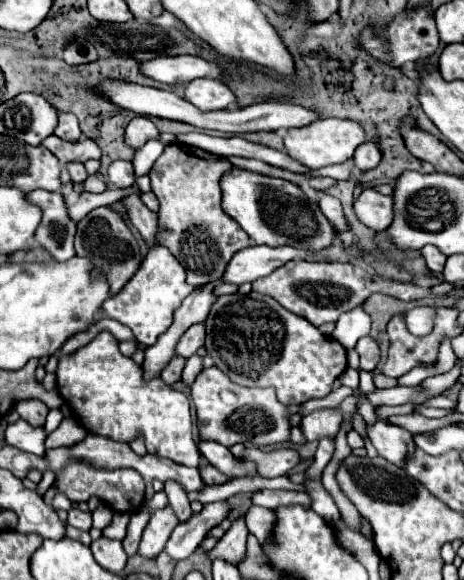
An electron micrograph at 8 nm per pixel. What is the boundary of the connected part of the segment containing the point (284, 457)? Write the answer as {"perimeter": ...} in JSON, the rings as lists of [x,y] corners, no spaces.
{"perimeter":[[[247,447],[239,459],[255,463],[259,477],[285,475],[289,469],[293,469],[299,463],[299,455],[293,449],[279,449],[279,451],[265,453],[257,447]]]}

